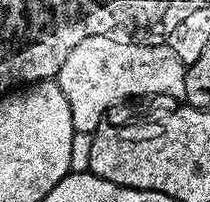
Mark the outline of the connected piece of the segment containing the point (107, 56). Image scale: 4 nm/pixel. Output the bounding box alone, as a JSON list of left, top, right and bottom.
[58,34,186,134]

